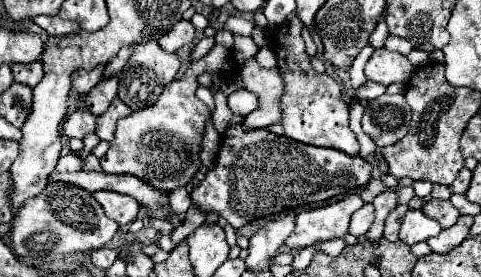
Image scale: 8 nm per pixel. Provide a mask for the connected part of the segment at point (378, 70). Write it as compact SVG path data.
M384 47L376 49L364 67L364 75L370 81L390 85L390 83L408 83L412 77L412 65L404 55L392 53Z

